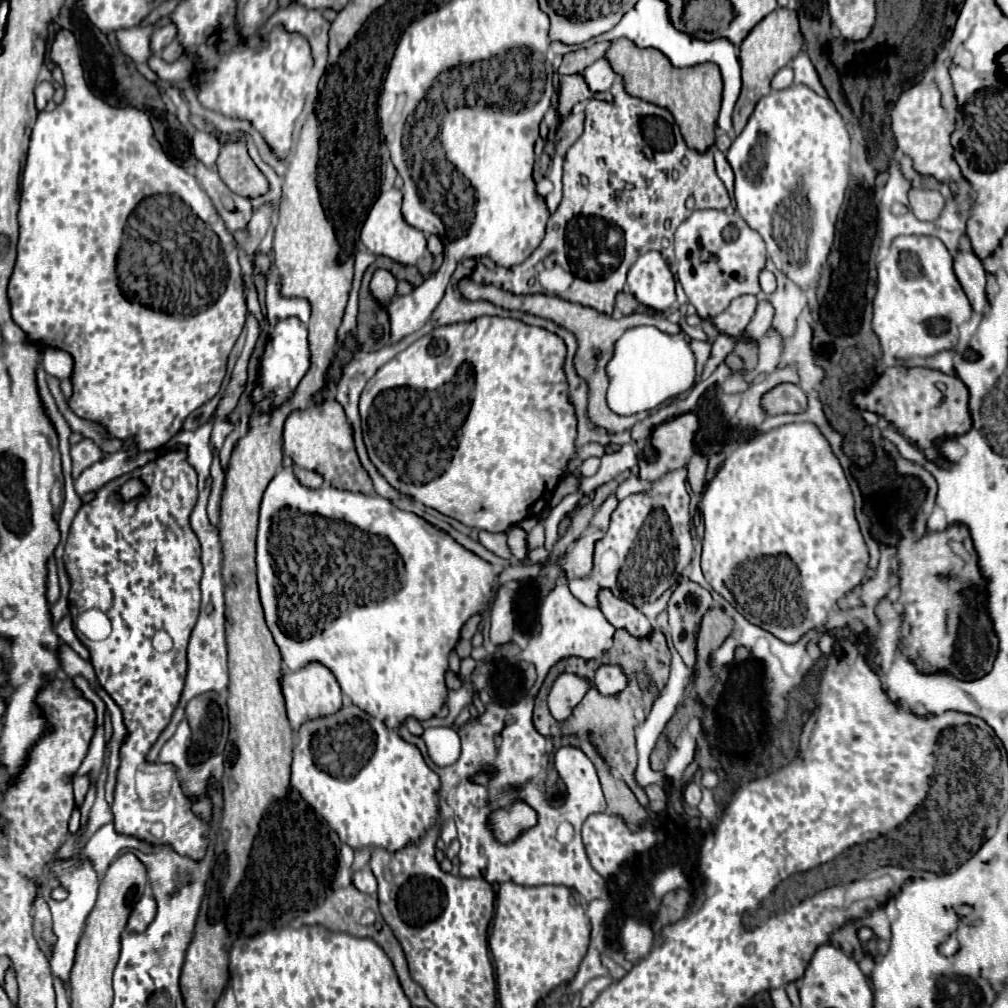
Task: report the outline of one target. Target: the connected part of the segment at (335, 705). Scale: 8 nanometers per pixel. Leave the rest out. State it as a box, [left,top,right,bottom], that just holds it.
[283,664,343,732]

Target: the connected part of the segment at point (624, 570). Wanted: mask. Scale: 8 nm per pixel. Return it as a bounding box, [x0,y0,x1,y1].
[569,468,693,608]

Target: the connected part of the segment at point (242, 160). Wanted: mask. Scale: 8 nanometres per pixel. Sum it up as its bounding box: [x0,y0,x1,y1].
[217,142,269,198]

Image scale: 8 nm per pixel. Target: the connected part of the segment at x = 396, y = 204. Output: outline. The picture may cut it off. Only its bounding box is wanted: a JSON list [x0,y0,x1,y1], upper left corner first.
[361,161,427,264]

